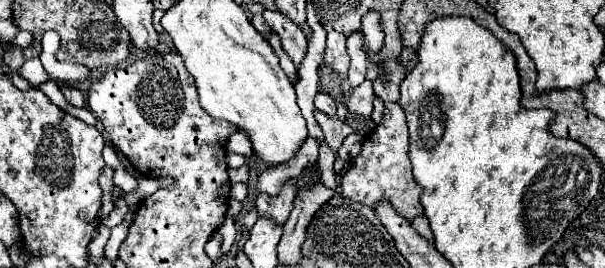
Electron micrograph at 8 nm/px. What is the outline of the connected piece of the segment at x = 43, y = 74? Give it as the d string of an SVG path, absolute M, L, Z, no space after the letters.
M39 57L27 59L27 61L23 63L23 67L19 69L19 75L25 77L25 79L27 79L29 83L33 83L33 85L39 85L39 83L43 83L43 81L49 81L49 75L47 75L47 71L43 69Z

